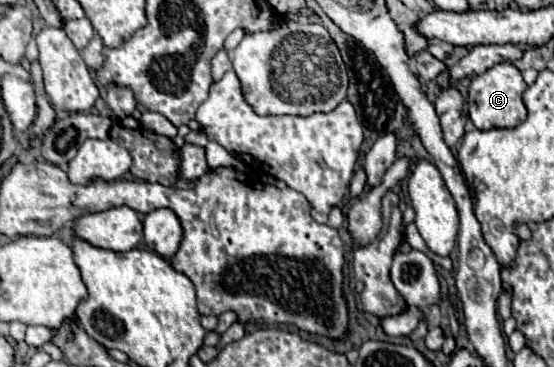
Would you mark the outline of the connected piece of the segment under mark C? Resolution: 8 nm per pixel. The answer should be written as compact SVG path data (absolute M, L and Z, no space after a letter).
M502 61L484 75L474 77L468 87L468 115L476 129L520 125L526 119L526 107L522 103L522 93L526 91L526 87L528 85L524 83L522 73L510 61Z

